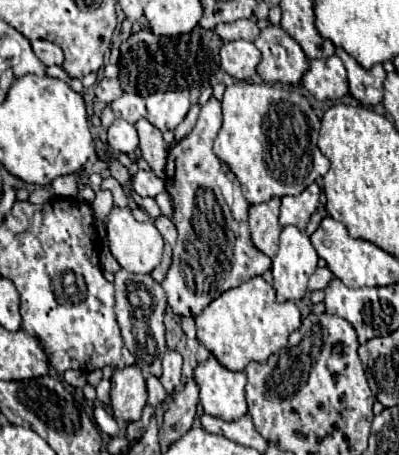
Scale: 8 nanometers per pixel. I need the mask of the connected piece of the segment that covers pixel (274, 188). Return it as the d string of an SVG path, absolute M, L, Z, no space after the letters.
M237 82L225 88L221 106L223 106L223 126L219 136L215 138L213 152L229 168L229 172L235 174L235 178L241 184L243 196L247 198L249 204L261 204L271 198L283 198L287 194L297 196L329 170L329 160L317 148L319 118L309 106L307 98L295 92L293 88Z

